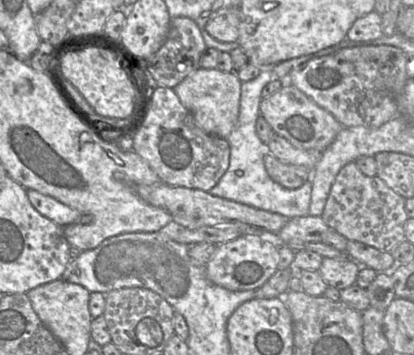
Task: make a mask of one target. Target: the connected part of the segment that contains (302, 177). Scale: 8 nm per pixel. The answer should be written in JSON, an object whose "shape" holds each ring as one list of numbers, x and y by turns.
{"shape":[[270,152,264,156,264,165,270,178,288,189,299,188,312,178,312,169,284,163]]}

